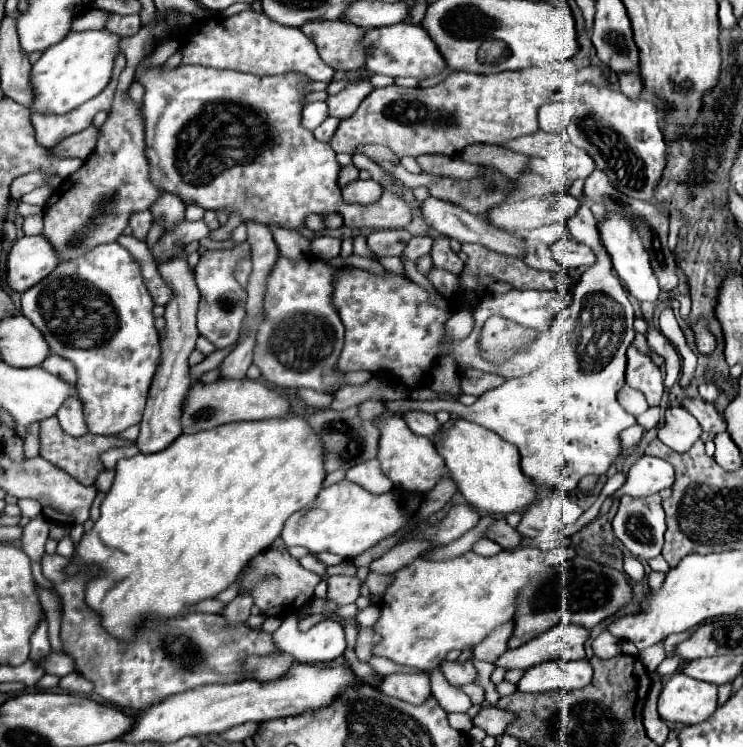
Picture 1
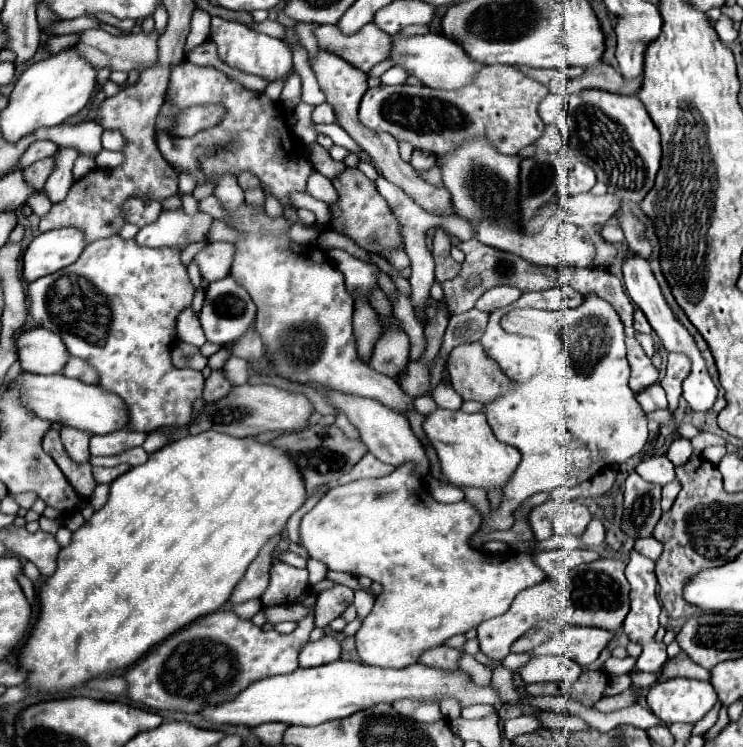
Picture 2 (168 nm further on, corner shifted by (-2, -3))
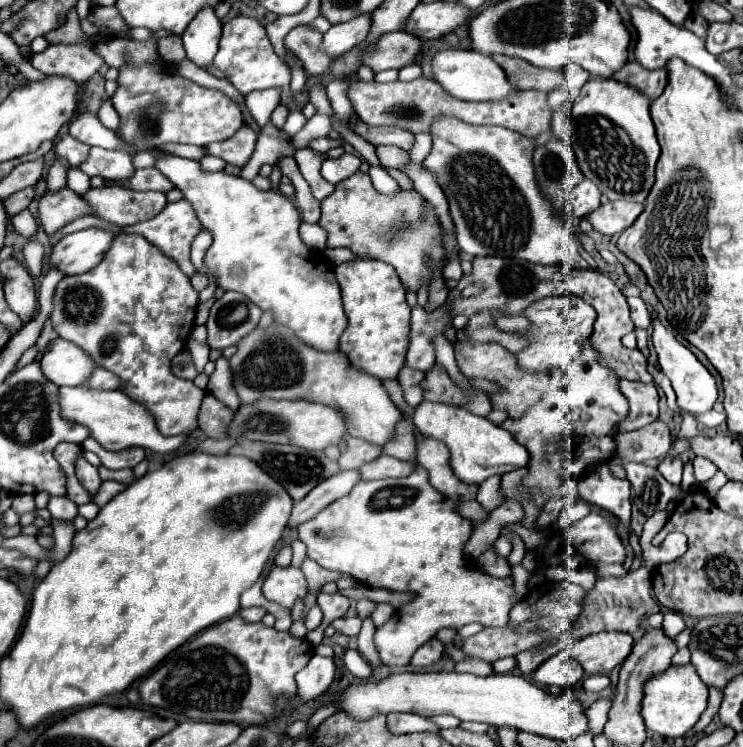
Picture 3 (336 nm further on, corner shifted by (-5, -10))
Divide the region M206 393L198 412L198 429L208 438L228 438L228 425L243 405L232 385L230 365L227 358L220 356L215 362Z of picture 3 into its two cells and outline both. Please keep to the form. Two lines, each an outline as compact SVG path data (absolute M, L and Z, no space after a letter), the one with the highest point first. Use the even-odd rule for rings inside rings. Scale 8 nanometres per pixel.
M220 356L216 360L214 373L209 380L206 392L228 406L232 412L238 412L243 404L238 394L236 394L234 385L232 385L231 370L227 358Z
M206 392L198 412L198 429L214 440L228 438L228 425L231 424L234 415L235 412L228 406Z

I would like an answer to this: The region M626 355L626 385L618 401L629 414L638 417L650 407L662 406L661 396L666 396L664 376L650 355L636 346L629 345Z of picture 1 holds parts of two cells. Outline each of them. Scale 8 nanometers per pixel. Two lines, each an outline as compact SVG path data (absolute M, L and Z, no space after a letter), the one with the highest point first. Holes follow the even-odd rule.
M629 345L626 355L626 385L642 392L650 407L662 406L661 396L666 396L666 393L660 366L633 345Z
M628 385L623 386L621 389L618 401L623 406L623 409L634 417L638 417L650 408L643 393L634 390Z

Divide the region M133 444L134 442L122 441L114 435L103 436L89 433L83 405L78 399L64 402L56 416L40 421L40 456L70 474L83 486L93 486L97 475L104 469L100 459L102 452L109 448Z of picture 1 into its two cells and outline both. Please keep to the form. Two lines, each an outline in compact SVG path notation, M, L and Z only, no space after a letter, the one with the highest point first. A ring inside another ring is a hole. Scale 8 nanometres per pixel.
M78 399L64 402L63 407L57 411L56 418L63 432L69 437L82 438L89 433L88 423L85 423L83 405Z
M56 416L40 421L40 456L70 474L83 486L93 486L97 475L104 469L100 459L102 452L109 450L109 448L133 444L134 442L122 441L122 439L118 439L114 435L103 436L87 433L82 438L72 438L63 432Z

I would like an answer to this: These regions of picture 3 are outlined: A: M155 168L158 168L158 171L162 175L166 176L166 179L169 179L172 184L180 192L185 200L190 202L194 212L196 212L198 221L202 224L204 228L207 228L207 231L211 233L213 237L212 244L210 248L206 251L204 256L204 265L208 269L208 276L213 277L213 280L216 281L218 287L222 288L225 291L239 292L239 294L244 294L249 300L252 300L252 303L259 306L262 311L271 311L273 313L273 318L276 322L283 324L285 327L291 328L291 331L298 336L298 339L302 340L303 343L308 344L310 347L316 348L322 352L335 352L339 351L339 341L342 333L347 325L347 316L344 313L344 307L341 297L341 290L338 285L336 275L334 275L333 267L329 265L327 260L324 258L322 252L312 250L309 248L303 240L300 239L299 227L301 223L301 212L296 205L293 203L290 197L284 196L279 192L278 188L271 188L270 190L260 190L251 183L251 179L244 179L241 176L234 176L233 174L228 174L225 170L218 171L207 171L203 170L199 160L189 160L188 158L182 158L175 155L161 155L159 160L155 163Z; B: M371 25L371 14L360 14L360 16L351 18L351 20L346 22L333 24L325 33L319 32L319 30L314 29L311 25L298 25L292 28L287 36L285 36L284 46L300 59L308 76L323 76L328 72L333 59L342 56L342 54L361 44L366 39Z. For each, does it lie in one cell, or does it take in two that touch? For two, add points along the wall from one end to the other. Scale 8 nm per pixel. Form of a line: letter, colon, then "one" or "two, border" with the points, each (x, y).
A: one
B: two, border (323, 33), (318, 48), (324, 54), (333, 58)

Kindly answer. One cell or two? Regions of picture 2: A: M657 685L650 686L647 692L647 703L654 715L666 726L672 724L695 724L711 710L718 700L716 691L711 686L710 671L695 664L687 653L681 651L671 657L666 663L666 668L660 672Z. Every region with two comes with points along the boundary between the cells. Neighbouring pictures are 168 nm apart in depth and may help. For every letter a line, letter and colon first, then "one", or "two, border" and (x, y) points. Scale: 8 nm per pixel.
A: two, border (707, 680), (677, 676), (659, 683)

